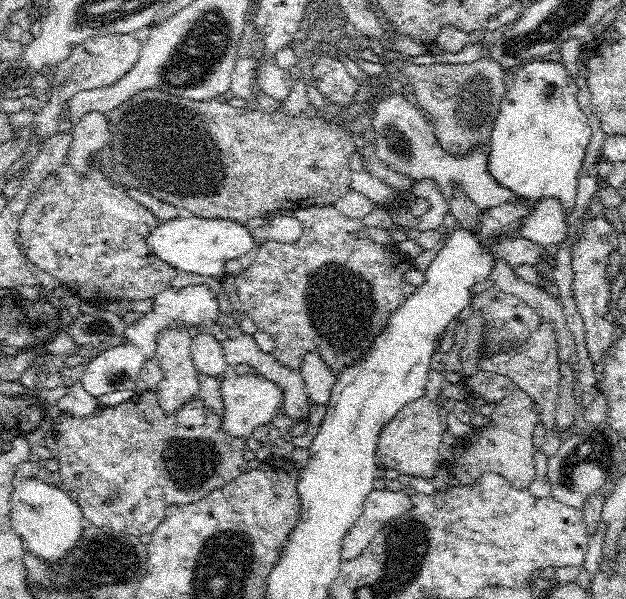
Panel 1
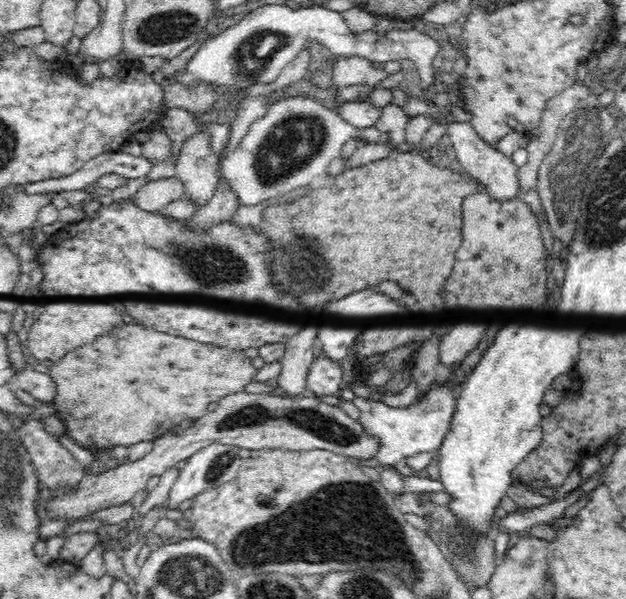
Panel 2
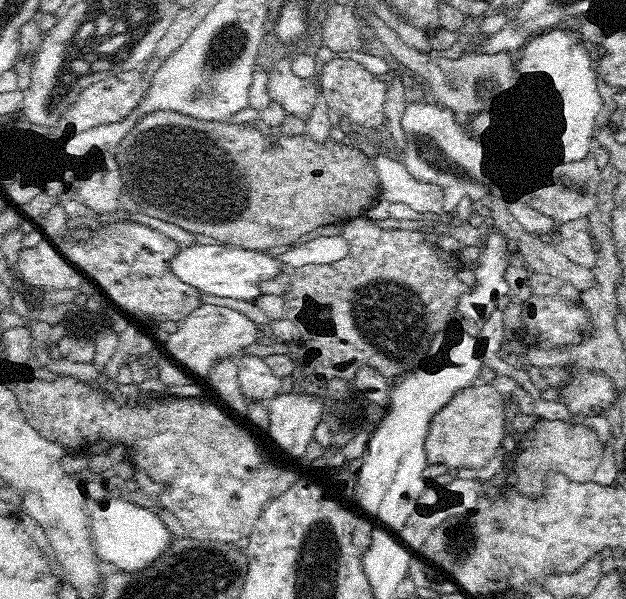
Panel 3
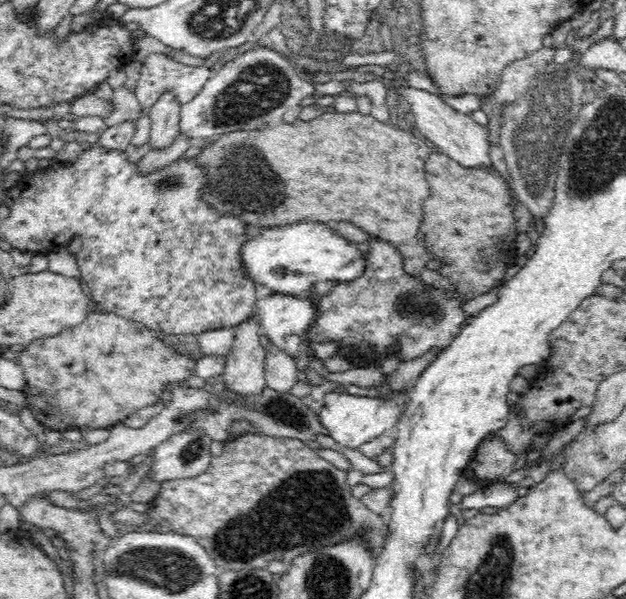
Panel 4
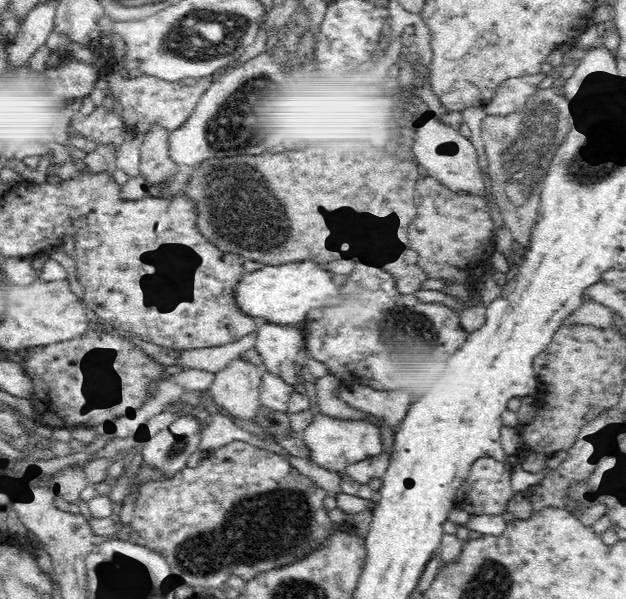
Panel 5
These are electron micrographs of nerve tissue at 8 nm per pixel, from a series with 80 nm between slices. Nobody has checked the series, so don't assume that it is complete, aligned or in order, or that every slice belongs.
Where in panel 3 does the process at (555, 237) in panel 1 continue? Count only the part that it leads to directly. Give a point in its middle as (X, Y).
(435, 150)

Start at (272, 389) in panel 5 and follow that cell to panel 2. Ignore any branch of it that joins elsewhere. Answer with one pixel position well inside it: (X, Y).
(323, 378)

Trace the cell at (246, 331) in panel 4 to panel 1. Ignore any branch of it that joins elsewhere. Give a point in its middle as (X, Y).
(180, 383)

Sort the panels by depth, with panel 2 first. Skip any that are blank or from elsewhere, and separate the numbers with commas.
2, 4, 5, 1, 3

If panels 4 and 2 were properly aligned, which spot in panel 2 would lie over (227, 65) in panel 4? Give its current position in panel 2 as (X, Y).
(246, 108)

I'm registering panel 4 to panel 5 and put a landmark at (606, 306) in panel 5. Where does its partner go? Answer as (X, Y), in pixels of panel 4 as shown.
(613, 279)

